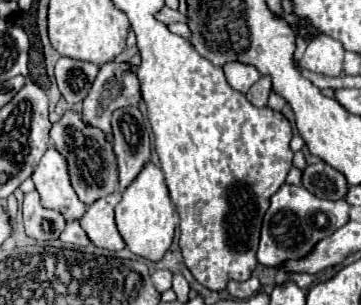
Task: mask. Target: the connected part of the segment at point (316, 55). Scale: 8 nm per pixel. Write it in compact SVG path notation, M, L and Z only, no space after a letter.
M319 35L309 41L307 51L301 59L301 67L321 75L337 77L343 71L343 55L345 49L337 39L329 35Z

